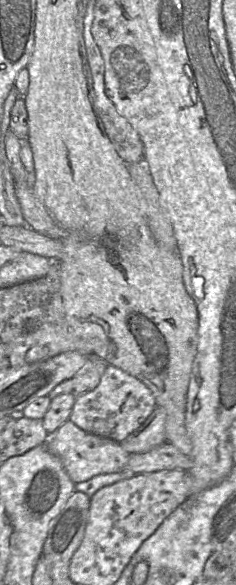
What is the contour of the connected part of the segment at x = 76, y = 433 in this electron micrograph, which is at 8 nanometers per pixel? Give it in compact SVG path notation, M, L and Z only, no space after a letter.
M69 419L54 433L47 435L45 446L60 459L67 475L75 484L99 474L121 472L125 469L130 457L118 442L88 433Z

